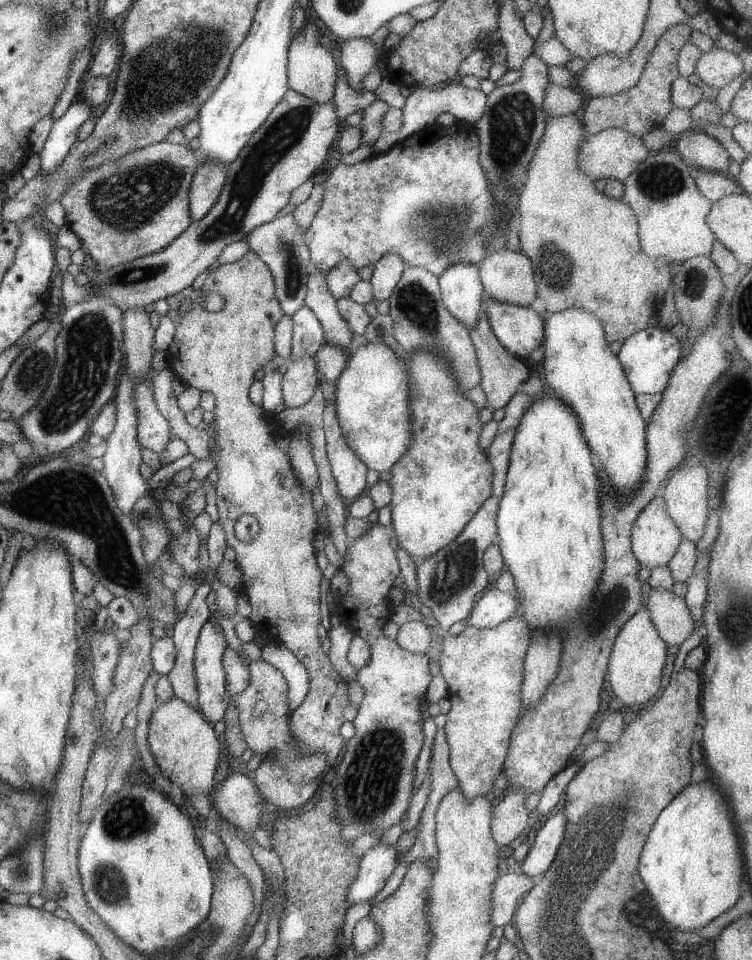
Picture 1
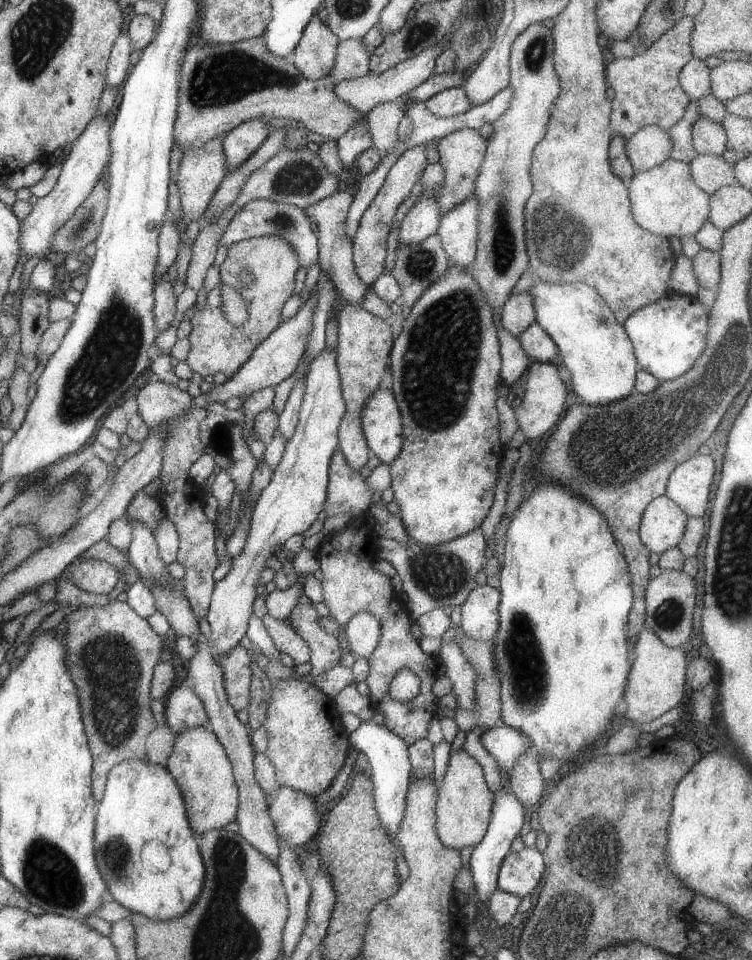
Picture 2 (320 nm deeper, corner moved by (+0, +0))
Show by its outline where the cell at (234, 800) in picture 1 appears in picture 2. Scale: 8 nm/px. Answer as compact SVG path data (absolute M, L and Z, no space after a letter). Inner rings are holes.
M281 786L264 797L277 836L293 846L315 838L323 821L312 797Z

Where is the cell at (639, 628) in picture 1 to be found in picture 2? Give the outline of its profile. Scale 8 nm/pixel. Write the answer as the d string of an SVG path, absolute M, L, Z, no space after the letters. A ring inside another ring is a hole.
M642 628L633 639L633 652L635 657L630 664L627 675L627 682L624 688L623 700L626 710L624 716L632 723L643 724L649 722L663 712L683 703L687 698L688 689L685 682L686 662L683 649L681 647L668 647L664 645L658 636L655 636L650 630Z

